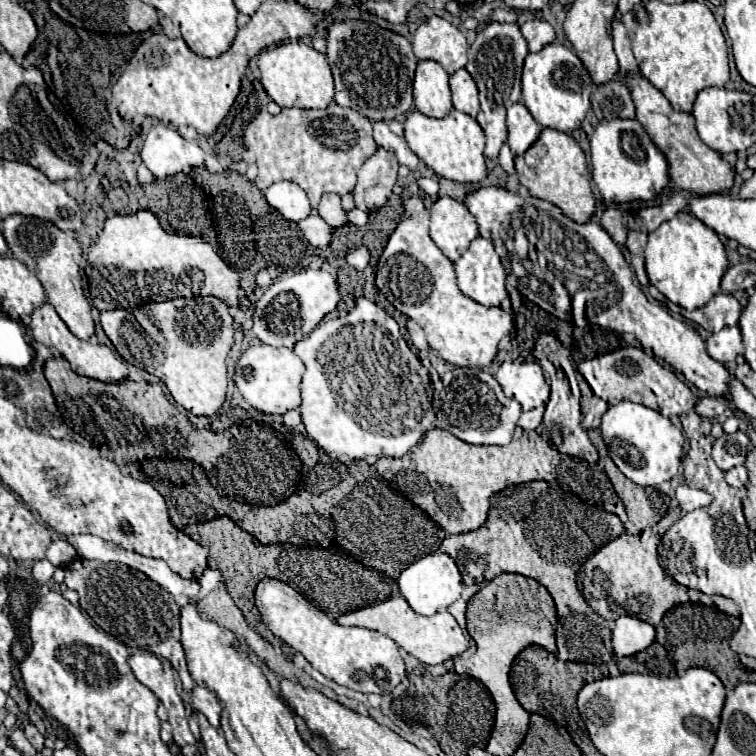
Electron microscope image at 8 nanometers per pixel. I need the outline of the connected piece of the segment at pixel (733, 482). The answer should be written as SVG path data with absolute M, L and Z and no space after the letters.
M734 466L734 468L730 468L730 470L726 472L726 482L728 482L730 486L736 486L736 488L744 486L744 484L748 482L748 472L746 472L746 468L744 468L744 466Z

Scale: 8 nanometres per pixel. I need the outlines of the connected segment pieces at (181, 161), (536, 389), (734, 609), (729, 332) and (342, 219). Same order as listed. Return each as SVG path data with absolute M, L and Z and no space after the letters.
M156 124L146 134L140 158L154 178L166 178L186 168L202 166L204 152L196 142L184 140L172 126Z
M522 356L513 362L502 362L496 372L496 380L508 398L522 404L522 410L544 406L550 396L540 364L526 361Z
M710 596L710 606L716 606L718 610L730 614L730 616L740 616L740 608L730 600L730 598L724 598L724 596Z
M726 326L716 334L710 334L706 340L706 350L708 354L718 360L720 364L730 364L736 360L738 354L742 354L742 336L738 326Z
M324 194L322 200L320 200L320 206L318 206L318 214L332 228L342 226L342 224L348 222L346 212L340 206L340 196L338 194Z

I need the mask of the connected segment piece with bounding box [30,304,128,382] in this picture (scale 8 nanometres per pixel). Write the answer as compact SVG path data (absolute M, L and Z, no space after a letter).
M42 304L40 308L36 308L32 312L32 322L30 322L30 330L34 334L34 340L48 346L48 348L56 348L72 366L72 370L80 376L86 376L86 378L94 378L94 380L100 380L100 382L120 382L128 376L128 368L126 368L126 362L122 358L118 358L108 346L104 344L98 344L98 342L84 342L80 338L76 338L68 328L66 324L60 320L60 316L56 314L56 310L50 306L50 304Z

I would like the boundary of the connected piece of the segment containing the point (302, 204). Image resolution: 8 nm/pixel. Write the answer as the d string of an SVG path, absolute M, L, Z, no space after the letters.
M276 182L270 188L264 190L264 198L272 208L276 208L286 220L298 222L302 218L310 216L310 202L306 198L306 192L292 182Z

